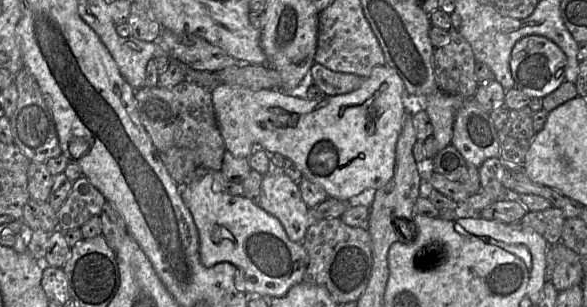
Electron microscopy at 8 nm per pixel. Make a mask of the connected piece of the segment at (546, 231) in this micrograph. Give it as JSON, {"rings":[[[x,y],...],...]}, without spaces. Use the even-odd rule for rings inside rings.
{"rings":[[[551,207],[542,211],[528,211],[520,223],[535,230],[549,244],[556,244],[561,241],[565,219],[562,209]]]}

